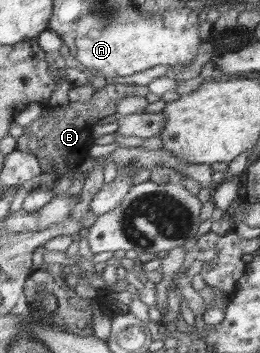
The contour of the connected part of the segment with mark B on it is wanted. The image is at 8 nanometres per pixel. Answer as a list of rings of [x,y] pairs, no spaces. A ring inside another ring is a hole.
[[[121,83],[106,84],[94,90],[86,102],[69,102],[69,108],[52,108],[45,111],[45,115],[34,120],[21,131],[17,139],[16,148],[35,155],[39,159],[42,174],[49,174],[51,180],[60,178],[69,171],[81,167],[88,159],[89,148],[93,148],[93,117],[111,119],[117,115],[117,101],[127,96],[145,97],[149,89],[147,86],[127,85]]]

